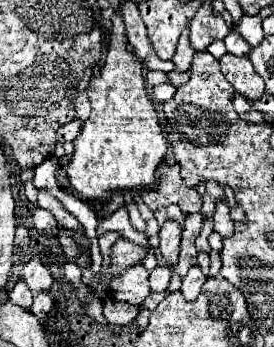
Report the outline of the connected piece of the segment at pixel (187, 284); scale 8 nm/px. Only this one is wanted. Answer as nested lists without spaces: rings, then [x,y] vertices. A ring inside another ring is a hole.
[[[195,265],[195,267],[191,267],[191,271],[183,277],[181,293],[185,295],[185,299],[187,299],[187,301],[193,301],[193,299],[201,293],[203,283],[205,283],[205,275],[203,275],[203,271]]]

